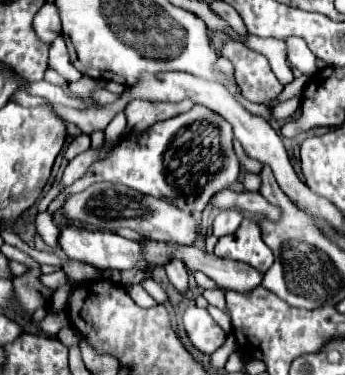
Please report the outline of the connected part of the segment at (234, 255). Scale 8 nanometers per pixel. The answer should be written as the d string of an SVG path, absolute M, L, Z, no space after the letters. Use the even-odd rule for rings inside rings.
M244 218L234 234L222 236L216 242L214 254L220 258L230 258L230 260L250 264L260 274L264 274L274 262L272 250L264 244L260 236L260 226L250 218Z

